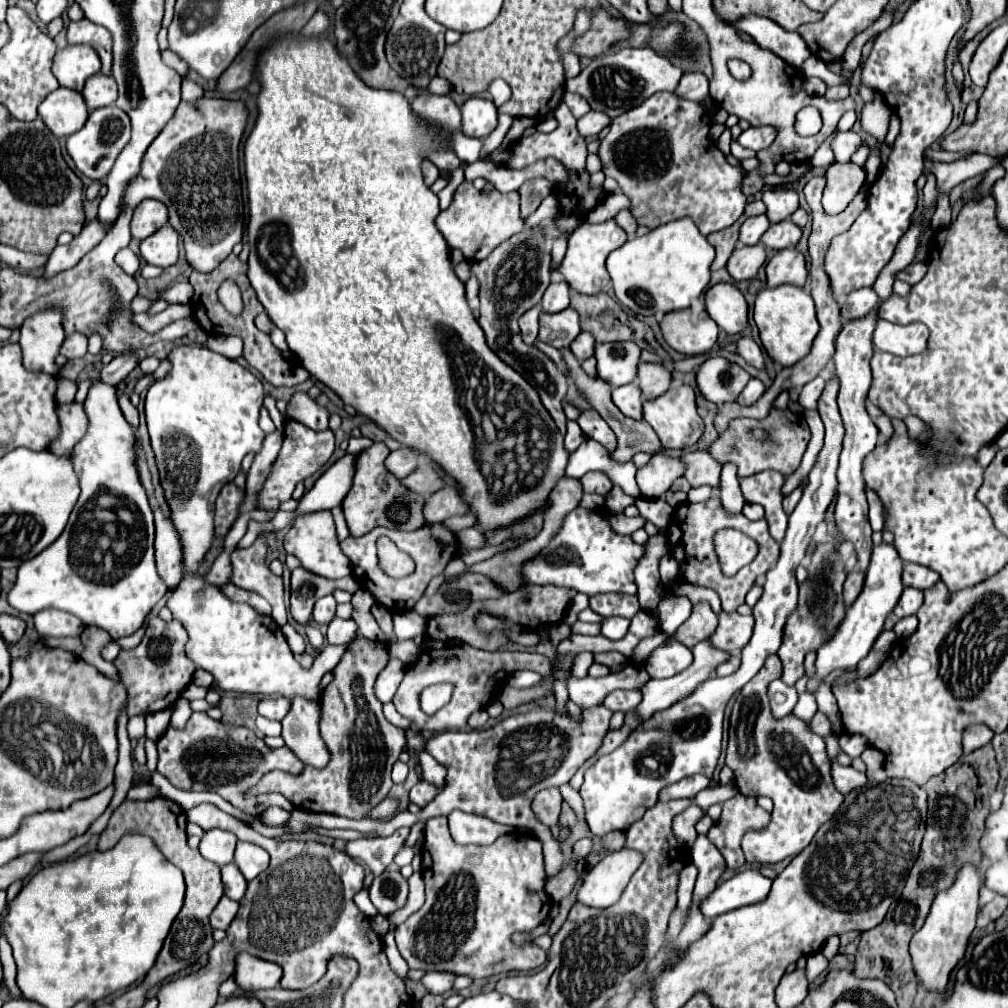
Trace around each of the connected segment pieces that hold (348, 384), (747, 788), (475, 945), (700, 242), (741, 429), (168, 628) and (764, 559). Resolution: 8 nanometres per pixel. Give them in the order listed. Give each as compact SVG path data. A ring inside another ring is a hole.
M297 34L293 40L277 42L261 56L263 58L259 58L259 62L257 62L257 78L259 78L263 90L257 100L259 102L259 118L255 122L251 136L245 142L245 176L247 176L249 210L251 210L249 226L247 226L249 246L251 246L249 280L251 280L251 286L259 298L259 302L263 304L267 316L279 330L285 332L289 350L297 354L303 368L307 368L307 372L311 376L315 376L319 382L329 386L345 404L353 406L359 414L371 418L379 428L383 428L401 446L407 446L419 454L425 454L429 460L439 464L441 470L459 484L459 496L467 502L469 512L475 514L477 524L483 534L495 532L499 528L509 528L511 524L543 510L543 506L547 506L547 498L549 498L551 490L555 488L555 482L559 482L559 478L565 476L565 466L569 460L569 452L565 450L559 434L551 438L549 456L547 456L547 464L545 464L549 468L553 466L553 470L545 470L533 490L519 492L511 500L505 500L499 504L493 502L489 484L487 484L485 476L481 474L479 464L475 462L475 432L473 432L473 422L471 422L473 416L471 414L481 410L479 404L491 402L489 394L493 394L495 390L489 390L489 388L495 388L495 384L497 384L495 376L499 376L499 378L521 378L521 376L511 366L507 366L487 346L485 334L465 300L465 284L455 276L455 272L451 268L449 246L435 226L435 218L441 212L439 200L423 182L421 162L423 162L425 154L441 148L441 142L443 142L441 134L435 132L435 128L431 128L423 120L419 120L411 112L409 102L401 94L391 92L391 90L373 90L373 88L365 86L355 76L355 72L351 70L347 60L337 52L337 48L323 38L301 38ZM293 258L299 264L297 274L295 276L279 276L283 272L285 264Z
M769 656L765 666L739 692L729 726L729 746L725 764L735 772L735 786L745 796L769 796L775 804L773 818L765 830L751 830L743 836L741 848L749 864L777 864L787 856L797 856L821 824L825 824L843 804L843 794L837 792L831 766L825 752L825 742L807 730L807 724L793 714L773 718L767 686L781 676L781 660Z
M437 816L425 822L425 842L423 842L423 880L427 900L425 904L411 914L395 930L395 942L399 954L405 958L409 968L441 970L453 974L465 974L471 978L487 978L509 970L535 970L547 962L547 954L537 948L533 942L523 948L511 942L515 932L531 932L537 928L553 906L549 894L545 892L545 870L543 870L543 852L541 842L531 834L505 834L499 836L491 846L461 846L451 834L445 816Z
M691 218L671 220L641 238L627 240L607 258L615 296L621 304L641 316L689 308L709 284L709 266L715 258L713 246L697 230Z
M773 408L765 420L751 420L751 418L731 420L727 432L719 436L719 440L711 446L709 454L721 464L725 464L725 462L737 464L739 478L747 478L747 476L753 476L763 470L779 470L787 478L799 468L809 440L811 440L811 432L809 432L809 426L807 426L803 414ZM757 428L767 430L767 442L759 442L751 434L751 430L757 430Z
M151 618L151 624L147 624L145 636L139 646L131 650L121 650L115 658L115 668L119 674L119 680L125 684L129 692L129 704L127 704L127 716L147 716L165 708L171 708L181 690L191 682L195 664L185 656L185 644L187 644L187 632L185 628L171 620L163 622L161 618Z
M715 494L715 496L711 496L711 500L699 502L699 504L685 502L685 504L675 508L673 516L675 518L673 518L673 522L671 522L669 530L667 530L667 540L669 540L669 546L671 546L671 554L679 562L679 570L683 574L683 580L687 580L689 584L695 584L695 586L713 588L719 594L719 598L721 598L723 610L725 612L735 612L737 606L741 606L745 602L747 592L755 584L757 576L765 574L779 558L779 544L769 536L767 520L763 518L763 520L751 522L743 514L731 514L731 512L723 510L723 504L719 502L719 494ZM725 528L733 528L733 530L739 530L739 532L747 534L759 546L759 552L757 552L755 560L751 564L743 566L735 576L725 576L721 572L719 560L715 556L713 536L715 536L715 532L725 530Z

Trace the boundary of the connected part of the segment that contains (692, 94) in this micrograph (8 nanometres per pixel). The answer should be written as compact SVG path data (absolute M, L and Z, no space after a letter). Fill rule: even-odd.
M687 72L687 74L683 74L675 94L701 104L703 98L709 94L709 80L703 72Z

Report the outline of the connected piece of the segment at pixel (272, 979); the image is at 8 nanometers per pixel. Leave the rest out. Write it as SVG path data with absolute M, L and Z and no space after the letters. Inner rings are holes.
M241 954L235 960L235 974L233 974L237 986L245 992L265 990L265 988L277 988L281 980L281 968L273 962L261 960L251 954Z

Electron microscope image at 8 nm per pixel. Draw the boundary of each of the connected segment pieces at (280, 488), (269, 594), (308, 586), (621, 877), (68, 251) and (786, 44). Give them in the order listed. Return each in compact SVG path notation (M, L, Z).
M287 420L285 422L285 442L279 450L277 460L273 462L273 468L271 468L267 480L263 482L263 490L259 490L259 494L257 494L257 510L277 512L279 504L291 498L295 484L305 480L307 476L315 474L331 458L333 450L335 450L335 438L333 438L331 430L315 432L295 420Z
M261 536L253 542L253 546L241 550L237 548L231 554L231 562L233 562L231 582L239 588L261 594L273 608L271 618L279 626L285 626L287 610L283 604L283 582L281 578L273 576L271 570L267 568L265 554L267 554L267 546Z
M297 568L290 578L291 597L290 614L299 624L307 624L311 620L313 604L331 594L335 588L343 588L347 592L355 592L359 584L353 576L341 578L341 580L327 580L321 576L315 576L313 572L305 568Z
M619 850L609 854L587 874L577 892L577 900L595 908L613 906L621 898L641 860L641 854L633 850Z
M93 218L89 224L83 226L83 230L65 246L55 246L55 250L49 256L49 262L45 266L45 274L53 276L59 270L67 270L75 266L91 248L97 246L97 242L107 234L103 226L99 226L99 218Z
M745 16L739 22L733 22L733 26L739 32L749 34L761 48L779 54L779 58L783 58L791 66L799 68L811 56L807 44L797 32L783 30L773 20L767 20L763 16Z

